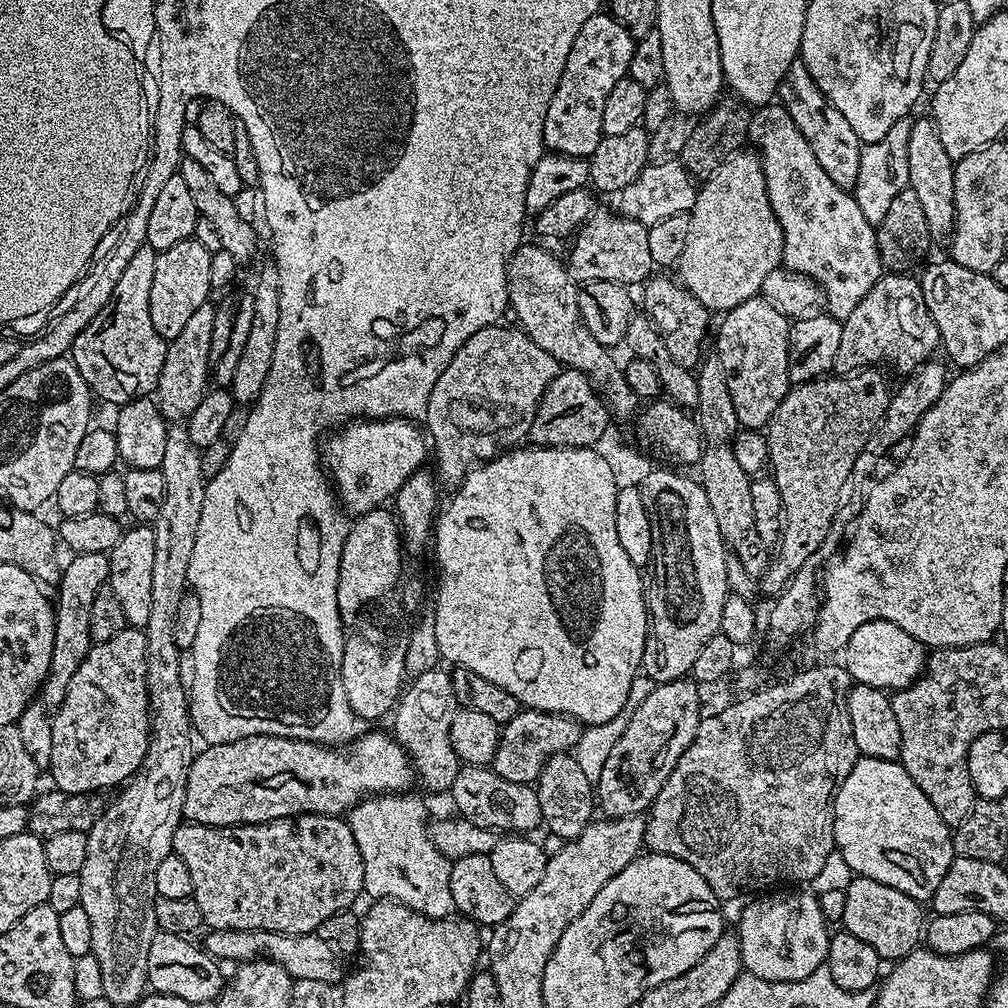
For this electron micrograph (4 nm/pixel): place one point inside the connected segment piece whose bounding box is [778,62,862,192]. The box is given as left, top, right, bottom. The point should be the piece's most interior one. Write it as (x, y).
(831, 138)

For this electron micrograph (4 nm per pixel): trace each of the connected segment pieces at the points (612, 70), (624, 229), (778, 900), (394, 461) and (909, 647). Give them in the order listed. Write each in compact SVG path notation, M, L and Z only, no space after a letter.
M597 10L586 18L582 30L578 30L578 38L574 38L574 46L570 46L566 70L562 70L558 90L554 90L554 98L550 98L550 110L546 110L544 146L549 153L591 158L604 135L602 109L606 106L606 97L628 74L636 41L632 31L607 11Z
M597 211L571 241L573 244L568 252L566 267L573 281L581 285L590 282L618 282L625 286L640 286L653 275L648 225L612 212Z
M776 890L771 894L757 895L749 899L752 901L741 910L740 925L734 928L734 935L740 940L740 962L747 975L774 982L794 982L825 967L830 939L829 921L824 919L820 901L811 891L796 891L800 890Z
M399 418L353 419L339 430L333 431L322 444L322 460L326 465L331 487L339 503L352 514L369 512L391 501L402 482L406 482L410 474L425 467L424 455L427 452L429 455L430 448L426 443L425 433L413 421Z
M884 619L866 622L851 635L842 650L842 663L855 683L874 686L887 692L900 691L924 671L927 663L926 646L900 626Z

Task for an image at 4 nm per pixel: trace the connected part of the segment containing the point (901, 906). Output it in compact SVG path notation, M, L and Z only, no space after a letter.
M853 875L844 893L846 910L842 910L843 931L854 934L854 938L862 938L862 942L871 946L881 961L895 962L903 956L909 956L921 943L926 928L926 915L920 909L923 908L921 901L910 898L910 894L902 894L902 890L894 886L874 882L874 878L869 876Z

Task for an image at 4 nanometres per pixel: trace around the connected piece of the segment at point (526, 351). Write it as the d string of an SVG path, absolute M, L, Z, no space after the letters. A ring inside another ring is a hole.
M491 324L488 328L478 330L478 334L470 334L470 338L466 338L466 342L462 342L458 354L454 354L454 358L450 358L450 366L446 366L446 370L442 370L442 375L438 377L438 382L434 382L434 390L430 390L430 398L426 402L426 414L424 415L422 424L426 429L427 439L434 449L434 456L436 452L435 475L438 477L439 483L443 485L443 487L445 484L448 490L459 488L465 476L467 476L476 465L482 464L486 460L492 460L495 456L499 456L501 452L507 452L517 446L523 445L525 441L528 440L528 431L530 430L530 426L534 426L534 414L538 410L542 394L548 389L550 382L554 382L554 378L562 370L560 363L550 354L546 354L546 350L542 350L542 346L538 346L534 343L519 327L504 327L505 326L501 326L500 324Z

